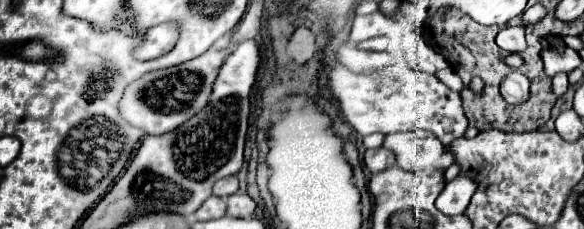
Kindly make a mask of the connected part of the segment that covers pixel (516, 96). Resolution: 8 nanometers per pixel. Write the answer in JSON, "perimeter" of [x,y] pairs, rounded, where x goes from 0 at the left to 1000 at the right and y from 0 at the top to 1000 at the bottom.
{"perimeter":[[[877,314],[870,323],[860,367],[856,367],[856,402],[863,419],[863,437],[870,454],[894,454],[908,428],[908,376],[904,349],[890,349],[890,314]]]}

